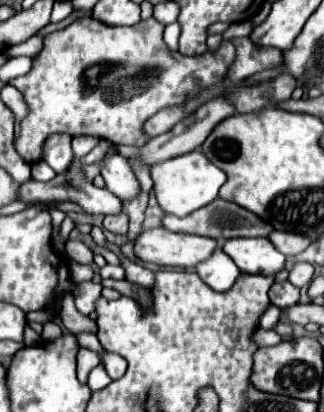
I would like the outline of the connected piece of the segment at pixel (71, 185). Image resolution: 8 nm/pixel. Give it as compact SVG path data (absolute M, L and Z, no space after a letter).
M79 135L79 137L73 137L73 163L69 165L67 171L59 173L55 179L47 181L47 183L39 183L39 181L31 181L29 183L29 191L31 193L25 193L25 183L21 185L21 199L19 201L25 201L25 203L55 203L55 201L71 201L71 203L77 203L83 211L87 213L101 213L101 215L115 215L117 211L121 211L121 201L105 191L105 189L99 189L95 187L87 177L85 177L85 171L83 171L83 163L81 159L95 147L97 139L95 137L89 137L89 135Z

